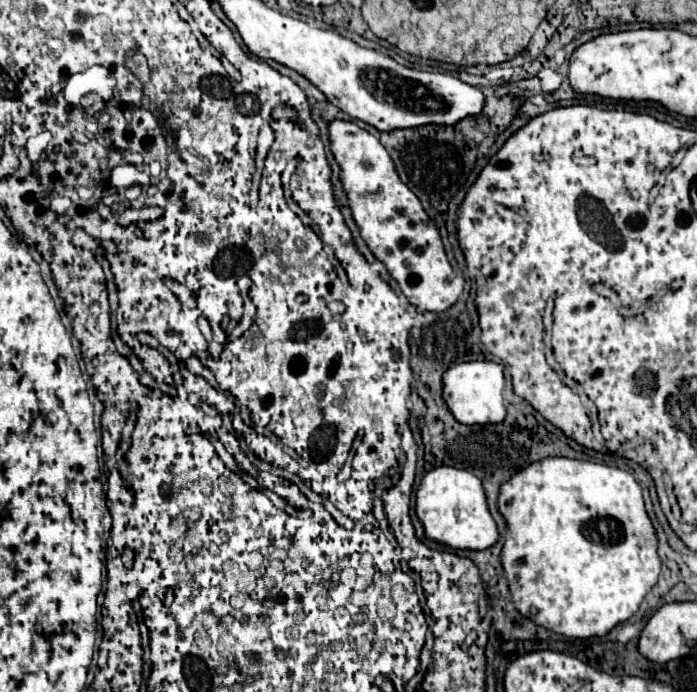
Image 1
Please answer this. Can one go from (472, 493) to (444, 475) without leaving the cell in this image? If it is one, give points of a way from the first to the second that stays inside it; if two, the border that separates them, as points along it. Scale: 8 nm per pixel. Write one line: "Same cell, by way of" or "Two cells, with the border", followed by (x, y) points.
Same cell, by way of (462, 493)

